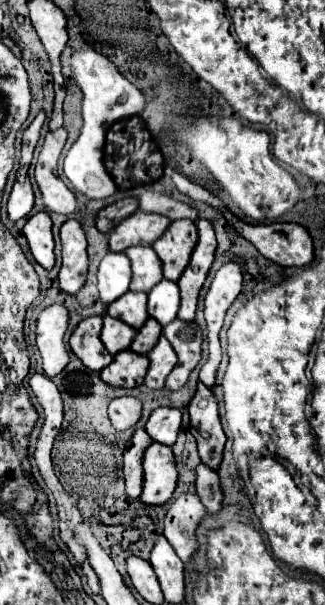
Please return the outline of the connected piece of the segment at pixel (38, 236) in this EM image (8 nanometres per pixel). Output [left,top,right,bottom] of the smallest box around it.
[22,212,54,270]

